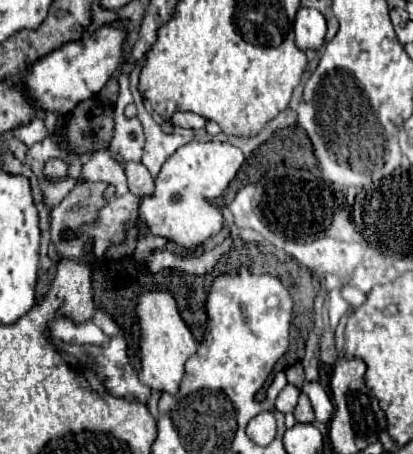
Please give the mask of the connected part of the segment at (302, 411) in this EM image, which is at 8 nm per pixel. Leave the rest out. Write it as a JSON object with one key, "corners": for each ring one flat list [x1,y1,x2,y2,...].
{"corners":[[300,393,294,415,296,415,298,423,312,423,314,421,314,411,312,411,312,405,310,405,310,399,306,393]]}

